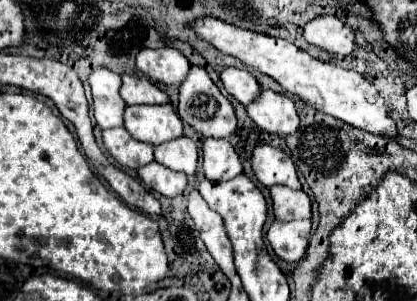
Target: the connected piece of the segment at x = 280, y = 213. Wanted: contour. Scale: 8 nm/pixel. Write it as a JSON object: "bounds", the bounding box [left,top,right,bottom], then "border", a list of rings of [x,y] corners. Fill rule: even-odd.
{"bounds":[269,185,311,219],"border":[[[273,185],[269,187],[269,193],[275,219],[311,219],[311,201],[301,189],[293,191],[285,185]]]}

